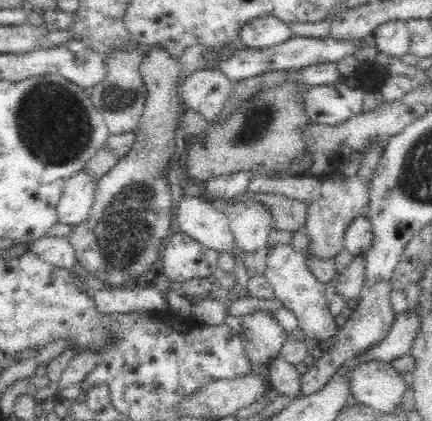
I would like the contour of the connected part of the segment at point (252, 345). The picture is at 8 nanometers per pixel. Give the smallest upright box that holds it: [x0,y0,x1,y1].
[239,310,289,391]

